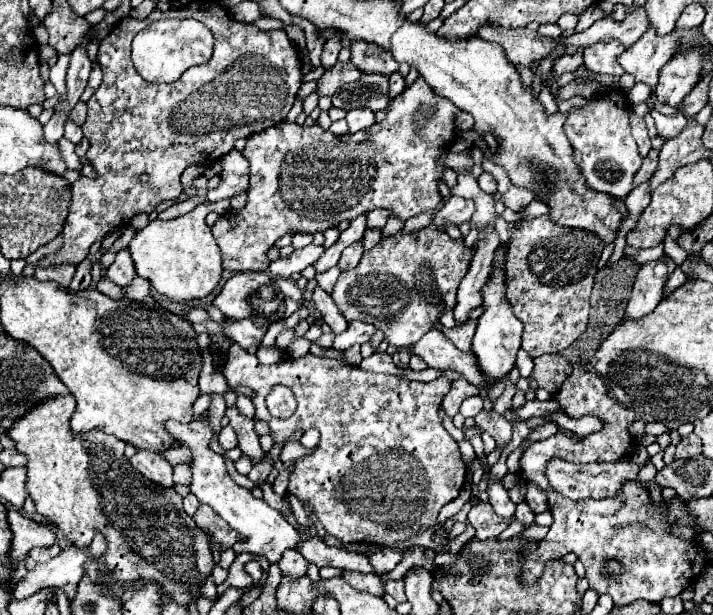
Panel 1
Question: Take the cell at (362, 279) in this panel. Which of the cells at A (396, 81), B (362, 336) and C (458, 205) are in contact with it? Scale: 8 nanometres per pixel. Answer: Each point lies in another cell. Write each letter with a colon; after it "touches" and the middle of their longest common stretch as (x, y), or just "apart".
A: apart
B: touches (364, 322)
C: touches (437, 228)

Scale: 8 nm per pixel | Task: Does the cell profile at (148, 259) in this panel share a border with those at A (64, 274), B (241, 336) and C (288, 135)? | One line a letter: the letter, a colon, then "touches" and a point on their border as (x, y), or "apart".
A: apart
B: apart
C: touches (218, 247)

